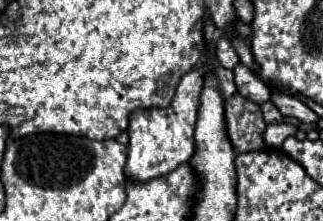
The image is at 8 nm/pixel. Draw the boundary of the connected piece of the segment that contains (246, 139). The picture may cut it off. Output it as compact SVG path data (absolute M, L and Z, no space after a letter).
M235 93L225 101L225 127L229 141L237 153L251 153L267 149L263 133L267 123L263 121L257 103Z

